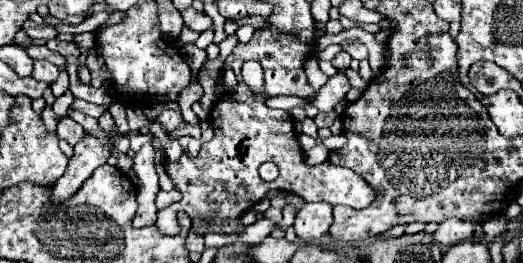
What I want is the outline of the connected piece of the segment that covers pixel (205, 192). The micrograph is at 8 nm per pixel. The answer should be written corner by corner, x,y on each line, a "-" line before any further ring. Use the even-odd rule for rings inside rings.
239,80
239,86
233,92
227,92
217,100
211,112
211,124
215,136
211,142
201,146
195,160
190,160
187,150
179,162
165,160
169,178
183,194
181,202
175,204
175,210
183,210
191,216
193,232
241,232
243,212
259,202
269,190
291,192
301,196
305,202
329,202
331,206
345,204
351,208
365,208
375,200
371,186
353,170
331,162
307,166
291,114
273,114
273,108
259,102
243,80
-
263,162
275,162
279,166
279,176
273,182
261,180
257,170
-
201,222
205,230
201,230

